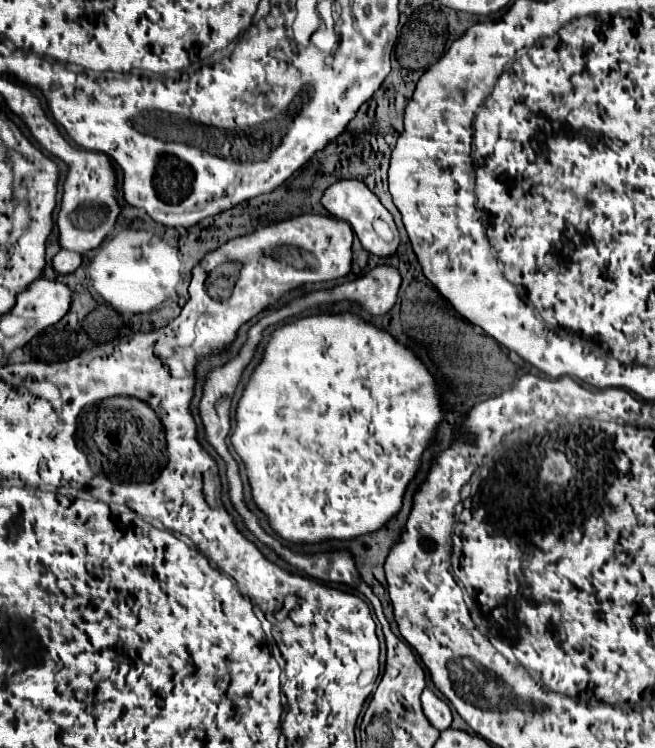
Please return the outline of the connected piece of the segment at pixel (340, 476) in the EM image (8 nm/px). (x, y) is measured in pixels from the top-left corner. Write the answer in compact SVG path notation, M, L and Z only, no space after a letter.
M343 312L343 314L319 314L319 316L301 318L297 322L285 324L283 328L275 330L271 342L265 348L261 364L255 368L247 388L243 390L243 396L237 404L235 418L237 424L231 442L247 468L253 498L259 510L267 514L271 526L281 538L293 542L323 542L323 540L351 540L361 534L375 532L391 516L397 514L397 510L401 508L401 498L405 494L405 488L409 480L415 476L419 468L419 458L423 450L431 444L433 430L443 420L443 414L441 414L441 398L435 386L435 378L433 374L427 372L423 362L417 360L413 352L397 344L393 336L367 324L359 314Z

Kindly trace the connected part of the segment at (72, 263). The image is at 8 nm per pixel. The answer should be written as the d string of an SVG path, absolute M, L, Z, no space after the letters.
M59 250L57 256L53 258L53 268L59 274L71 274L83 264L83 254L81 252L69 252L69 250Z

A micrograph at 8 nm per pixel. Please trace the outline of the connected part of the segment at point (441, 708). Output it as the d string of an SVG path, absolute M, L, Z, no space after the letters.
M425 688L421 694L421 704L425 716L437 730L447 730L451 726L451 710L435 692Z

